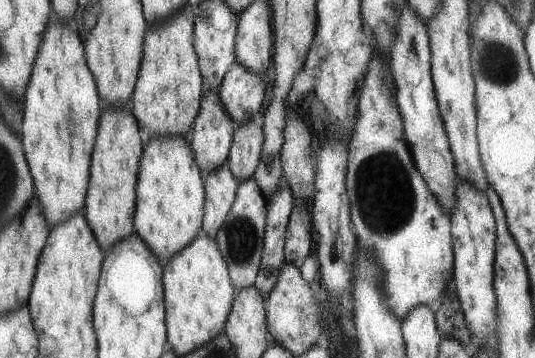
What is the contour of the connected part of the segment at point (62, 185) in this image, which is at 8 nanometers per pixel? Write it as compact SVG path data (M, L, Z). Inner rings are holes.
M52 22L44 28L38 52L34 56L34 64L30 68L30 80L24 92L24 110L20 124L22 150L26 156L27 166L33 180L34 194L40 208L42 218L49 228L62 224L76 212L84 208L86 185L89 177L89 160L92 154L94 137L96 136L99 114L103 107L98 96L94 76L86 66L84 49L76 32L66 22ZM71 124L78 125L78 132L72 134Z

